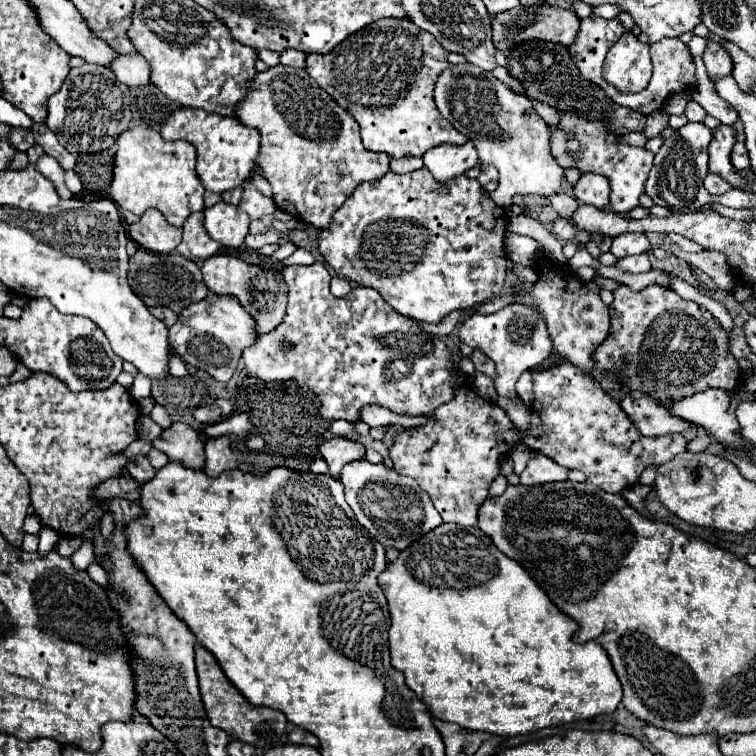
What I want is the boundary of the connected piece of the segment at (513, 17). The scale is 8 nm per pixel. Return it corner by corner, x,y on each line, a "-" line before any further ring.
534,5
534,7
514,7
494,15
492,19
492,33
494,33
494,47
498,51
514,49
526,41
546,41
546,43
560,43
572,45
576,41
580,29
580,19
572,9
562,9
558,5

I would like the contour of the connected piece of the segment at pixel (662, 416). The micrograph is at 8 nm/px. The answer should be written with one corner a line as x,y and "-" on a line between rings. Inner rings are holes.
626,395
620,401
620,407
630,417
634,427
646,437
682,433
692,427
690,421
682,421
680,417
672,415
672,411
662,401
648,395
642,395
642,397

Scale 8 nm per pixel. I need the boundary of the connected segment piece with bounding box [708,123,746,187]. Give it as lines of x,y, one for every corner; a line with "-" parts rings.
718,125
712,129
712,141
710,141
710,171
722,175
732,187
744,187
746,181
736,175
734,167
730,167
730,151
736,143
736,129
730,125

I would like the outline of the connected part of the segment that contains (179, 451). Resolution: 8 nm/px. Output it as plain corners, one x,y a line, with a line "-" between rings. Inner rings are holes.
172,423
158,439
152,441
152,447
166,453
170,461
182,463
188,469
200,469
204,465
202,445
202,435
186,423

